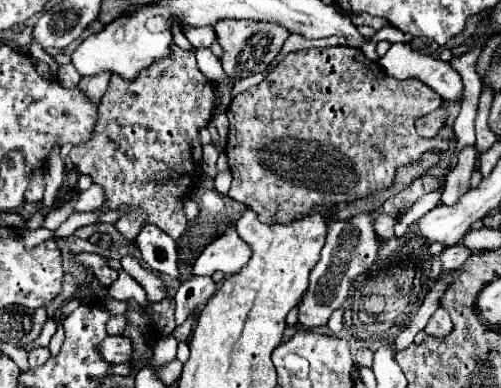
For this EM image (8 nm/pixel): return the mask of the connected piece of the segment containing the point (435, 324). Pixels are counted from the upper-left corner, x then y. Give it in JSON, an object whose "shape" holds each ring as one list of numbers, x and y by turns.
{"shape":[[439,306,435,310,435,314,429,318,429,322,425,326,425,332,431,334,431,336,447,336,451,332,451,328,453,328,453,324,451,324,449,314]]}

